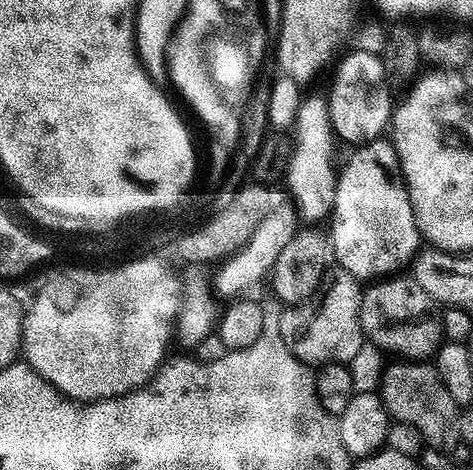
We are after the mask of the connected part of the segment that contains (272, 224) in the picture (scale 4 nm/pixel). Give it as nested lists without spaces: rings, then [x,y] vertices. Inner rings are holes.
[[[278,193],[272,208],[269,208],[268,215],[261,220],[257,229],[253,232],[250,240],[243,245],[238,252],[226,259],[216,270],[214,293],[227,298],[226,300],[238,300],[241,298],[255,298],[266,285],[269,275],[281,254],[282,249],[289,244],[292,238],[296,237],[297,224],[299,225],[298,211],[294,202],[286,193]],[[218,293],[218,294],[217,294]]]

